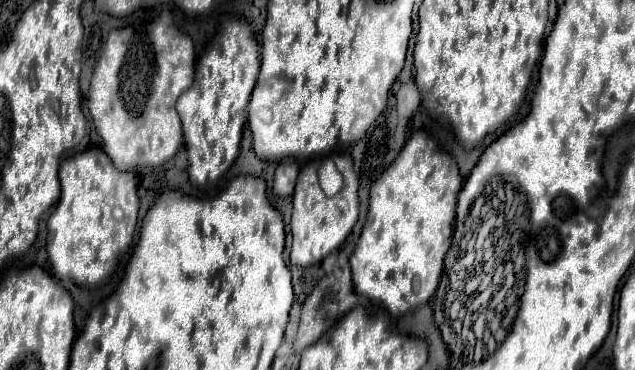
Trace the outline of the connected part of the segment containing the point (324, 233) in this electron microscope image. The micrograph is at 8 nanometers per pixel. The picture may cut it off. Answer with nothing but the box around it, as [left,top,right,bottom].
[291,154,359,266]

